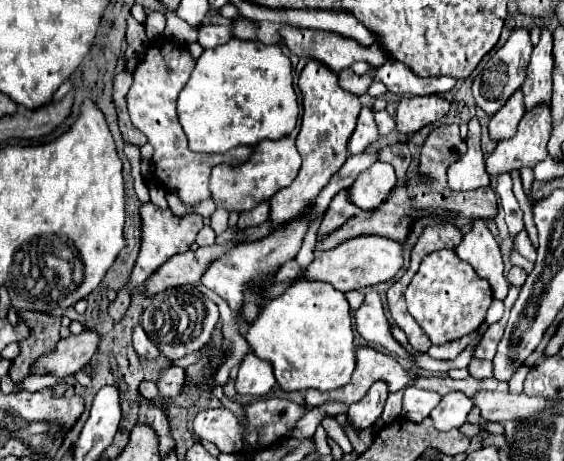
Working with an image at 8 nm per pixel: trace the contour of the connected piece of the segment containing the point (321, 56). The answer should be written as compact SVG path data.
M281 27L279 35L281 35L281 41L285 43L285 47L293 55L305 57L305 59L315 59L315 61L323 63L325 67L329 67L335 73L339 73L341 69L349 67L355 61L365 61L365 63L371 63L375 67L381 67L381 65L387 63L387 55L383 53L383 49L379 45L375 45L375 47L357 47L357 43L351 43L349 39L339 39L339 35L331 35L329 31L299 31L297 27Z

